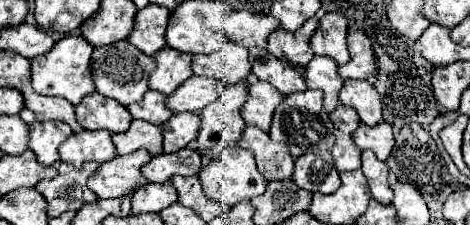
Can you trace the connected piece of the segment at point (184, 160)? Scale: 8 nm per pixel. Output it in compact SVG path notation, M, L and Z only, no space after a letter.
M181 149L173 155L157 155L151 159L151 163L141 167L141 173L147 177L151 183L165 183L173 175L183 175L191 177L197 175L201 169L201 155L193 149Z

